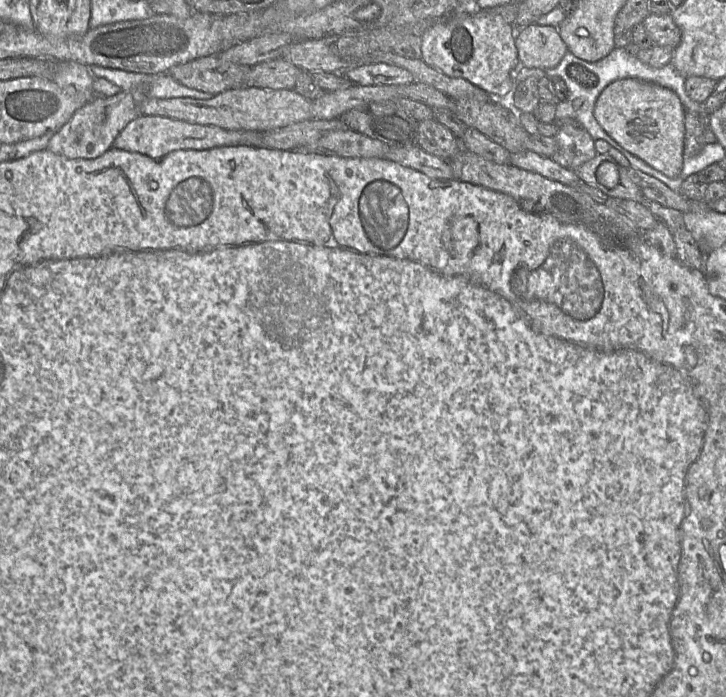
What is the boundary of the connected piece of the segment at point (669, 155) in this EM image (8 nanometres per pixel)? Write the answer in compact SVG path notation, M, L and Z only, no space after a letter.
M636 78L617 80L599 95L594 116L626 151L669 178L679 175L683 166L685 110L672 90Z

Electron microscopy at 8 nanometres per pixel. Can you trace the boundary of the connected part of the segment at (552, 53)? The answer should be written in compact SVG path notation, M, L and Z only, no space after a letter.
M530 24L516 30L515 46L520 65L546 71L556 67L568 48L553 26Z

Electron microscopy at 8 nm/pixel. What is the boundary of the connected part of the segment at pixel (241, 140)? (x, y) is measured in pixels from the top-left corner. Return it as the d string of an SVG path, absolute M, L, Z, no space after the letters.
M138 115L119 133L112 147L160 159L175 150L207 150L219 146L237 145L261 147L261 133L258 131L227 130L213 125L189 123L167 117Z

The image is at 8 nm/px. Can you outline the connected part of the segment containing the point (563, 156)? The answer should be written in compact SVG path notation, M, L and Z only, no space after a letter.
M566 119L554 123L558 126L554 137L558 150L552 156L553 161L567 169L576 170L598 154L594 139L578 121Z

